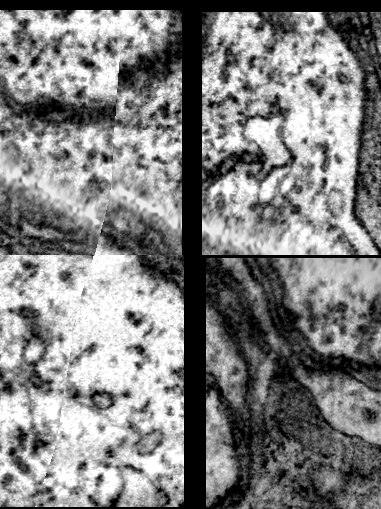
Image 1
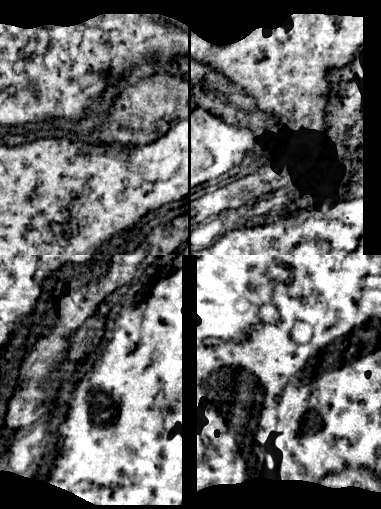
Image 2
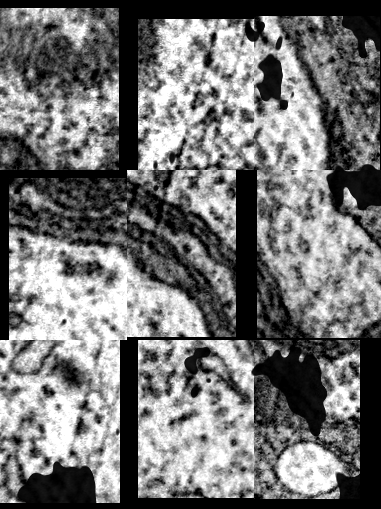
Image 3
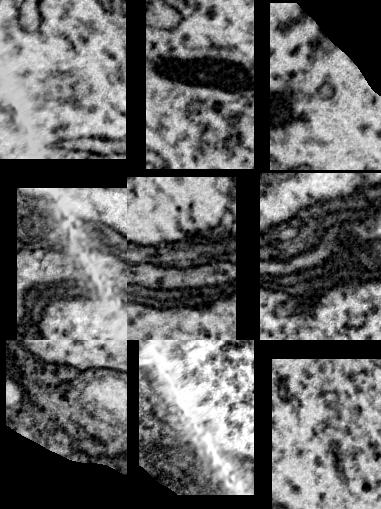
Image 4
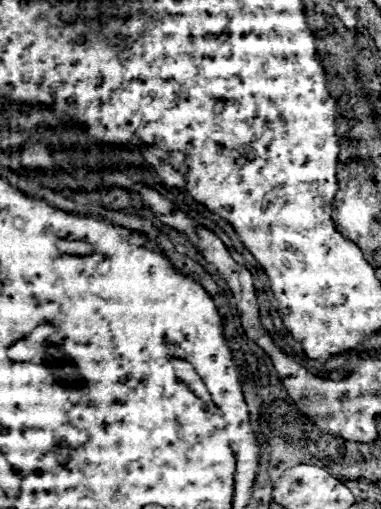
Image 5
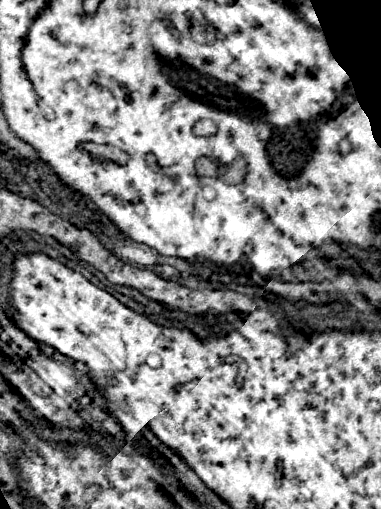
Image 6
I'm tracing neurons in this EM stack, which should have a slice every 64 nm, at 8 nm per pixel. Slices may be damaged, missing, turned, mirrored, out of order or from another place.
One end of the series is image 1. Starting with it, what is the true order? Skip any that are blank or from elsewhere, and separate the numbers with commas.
1, 3, 5, 4, 6, 2

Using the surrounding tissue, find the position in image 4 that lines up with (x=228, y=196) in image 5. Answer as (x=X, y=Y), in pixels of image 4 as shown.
(x=182, y=322)

